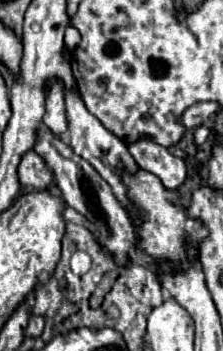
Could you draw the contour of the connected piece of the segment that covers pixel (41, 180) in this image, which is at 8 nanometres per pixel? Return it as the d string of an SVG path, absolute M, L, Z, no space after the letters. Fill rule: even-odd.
M33 149L21 157L17 175L21 185L25 185L27 189L47 189L53 185L53 173Z

